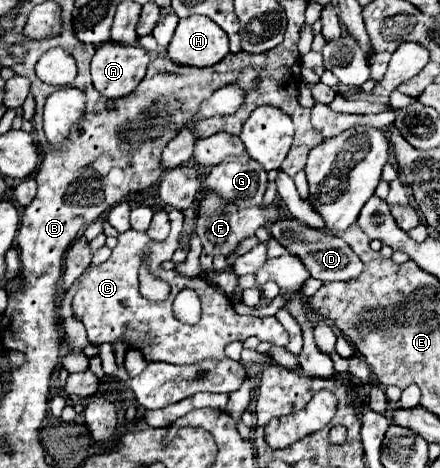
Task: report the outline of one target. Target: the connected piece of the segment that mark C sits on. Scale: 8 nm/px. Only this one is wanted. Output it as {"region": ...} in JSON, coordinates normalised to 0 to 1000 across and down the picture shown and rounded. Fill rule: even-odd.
{"region":[[[386,453],[391,491],[377,513],[350,517],[332,504],[332,496],[314,496],[305,487],[268,500],[268,521],[255,534],[255,547],[205,577],[205,585],[186,598],[182,620],[168,628],[164,667],[195,697],[205,735],[259,731],[268,722],[291,735],[309,735],[309,744],[327,748],[332,769],[364,769],[382,778],[445,778],[459,769],[509,769],[509,744],[527,726],[559,726],[564,718],[586,718],[595,731],[618,731],[623,739],[655,735],[655,709],[632,688],[627,675],[545,675],[532,667],[527,645],[514,632],[500,632],[468,598],[459,594],[414,594],[395,577],[364,577],[368,560],[391,551],[391,538],[405,526],[405,500],[414,491],[414,453]],[[314,547],[318,560],[341,568],[341,581],[386,607],[386,632],[373,645],[332,641],[314,624]],[[291,581],[291,585],[286,585]],[[414,615],[436,615],[455,632],[459,645],[459,679],[445,697],[414,692],[391,671],[391,641]],[[300,701],[300,705],[291,705]]]}

